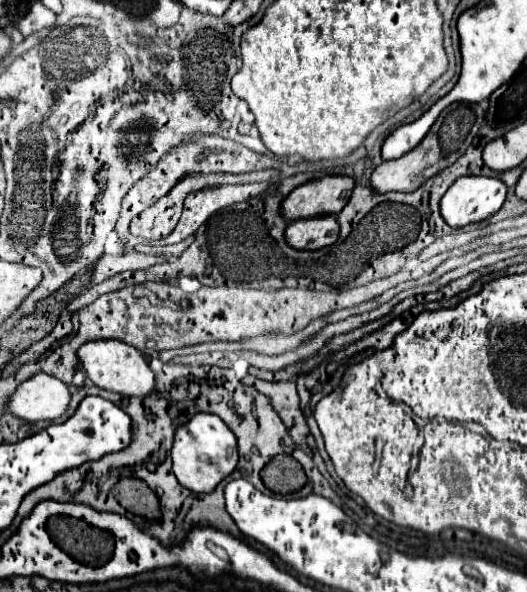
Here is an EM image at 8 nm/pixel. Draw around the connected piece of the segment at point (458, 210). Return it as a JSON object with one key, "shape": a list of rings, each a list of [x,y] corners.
{"shape":[[[463,175],[441,199],[443,219],[459,229],[491,217],[503,205],[507,185],[497,177]]]}

